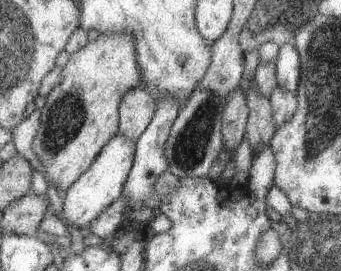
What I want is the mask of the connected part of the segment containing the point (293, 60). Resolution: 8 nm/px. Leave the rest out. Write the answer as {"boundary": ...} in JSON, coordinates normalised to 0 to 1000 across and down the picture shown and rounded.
{"boundary":[[[850,159],[827,166],[806,218],[804,255],[815,321],[865,343],[880,314],[883,221],[874,188]]]}

